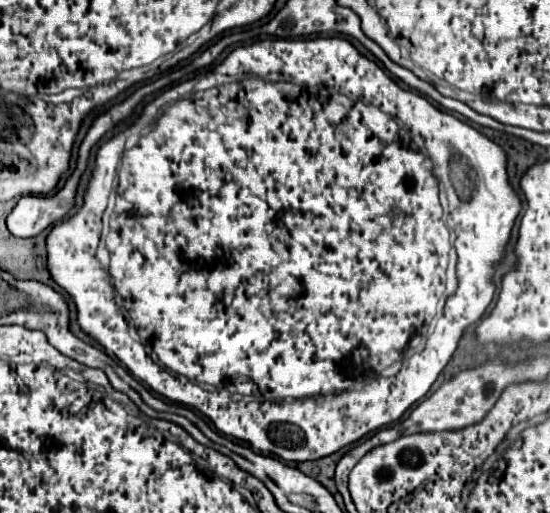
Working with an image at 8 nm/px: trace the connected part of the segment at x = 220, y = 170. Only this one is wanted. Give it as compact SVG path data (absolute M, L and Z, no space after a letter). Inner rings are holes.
M318 36L309 39L259 40L247 45L247 47L242 45L235 48L227 55L227 59L221 65L215 67L215 73L233 75L239 81L233 81L233 83L227 83L227 85L221 85L221 87L215 87L215 89L199 91L199 93L193 93L193 83L181 83L181 85L165 91L151 105L145 107L141 119L137 119L135 125L139 125L139 121L149 119L151 124L155 123L155 129L149 135L141 135L137 147L125 151L125 141L127 141L131 131L123 131L117 137L113 137L111 141L107 141L97 151L97 165L95 165L93 177L91 177L89 187L87 187L83 209L77 215L73 215L71 219L65 219L65 221L57 223L47 237L49 271L51 271L51 277L55 279L55 283L59 287L63 287L73 297L73 301L77 305L79 325L91 337L101 341L101 345L109 353L117 355L117 359L131 371L131 375L137 377L139 381L147 383L155 393L175 401L175 403L191 407L195 411L201 411L203 416L209 417L215 423L217 431L225 433L225 435L231 435L231 437L237 437L241 441L247 441L253 449L257 449L261 453L271 453L271 455L277 455L285 461L321 459L325 455L331 455L331 453L359 441L361 437L373 433L375 429L397 421L411 405L415 405L429 391L429 387L435 383L437 375L443 371L443 367L451 359L451 355L453 355L453 351L455 351L455 347L461 339L463 329L467 325L471 325L473 321L481 319L483 311L487 309L487 305L493 299L491 279L479 277L475 273L475 269L479 271L479 267L483 267L483 271L487 271L487 275L493 277L493 267L503 257L503 249L509 241L511 227L515 223L515 217L521 211L521 201L509 185L503 149L497 143L493 143L493 140L487 139L487 136L477 129L473 129L471 126L475 123L471 119L468 119L470 125L467 125L467 123L463 123L465 119L453 117L451 111L445 109L443 105L439 105L437 101L433 104L433 107L423 95L419 95L414 90L402 89L387 73L383 73L377 67L375 61L369 61L367 57L363 57L343 37ZM271 75L283 77L285 81L277 81L277 83L263 81ZM291 79L327 79L327 83L305 83L305 85L317 85L317 87L303 87L301 81L291 83ZM153 111L155 111L155 117L151 119L147 113L153 113ZM399 126L405 127L408 133ZM413 144L421 152L426 152L428 158L433 161L433 173L438 179L440 191L437 189L435 177L431 175L431 163L427 163L427 157L423 157L413 147ZM453 151L458 152L463 160L461 163L455 162L455 180L450 180L449 161ZM115 177L119 179L117 205L115 205L115 211L111 215L111 231L109 231L109 237L105 241L107 249L111 251L111 263L109 263L111 275L109 275L109 271L95 257L95 251L97 251L99 235L101 235L99 215L105 211L107 197L113 189ZM441 192L447 194L447 201L449 201L446 225L451 231L443 231L443 229L439 231L439 227L441 227L441 223L439 223L439 219L441 219L439 194ZM453 247L457 249L457 255L459 255L459 261L456 259L457 291L448 296L446 295L445 277L450 261L449 251ZM139 257L143 257L143 271L139 271L139 279L135 279L135 277L131 277L131 267L139 265ZM111 277L115 279L115 287L113 287ZM115 289L123 297L123 305L127 307L131 321L135 323L139 335L143 337L143 345L131 339L129 323L115 303ZM437 311L440 313L439 317L442 315L443 317L437 321L437 327L435 325L433 343L427 343L424 347L427 337L422 336L427 329L424 328L423 323L427 319L437 319ZM145 343L153 347L153 351L157 353L163 369L155 369L155 361L149 359L147 353L145 353ZM393 361L403 362L395 377L375 377L375 379L365 381L365 385L361 389L347 391L353 385L355 377L359 377L363 381L363 379L371 377L371 373L381 373Z

